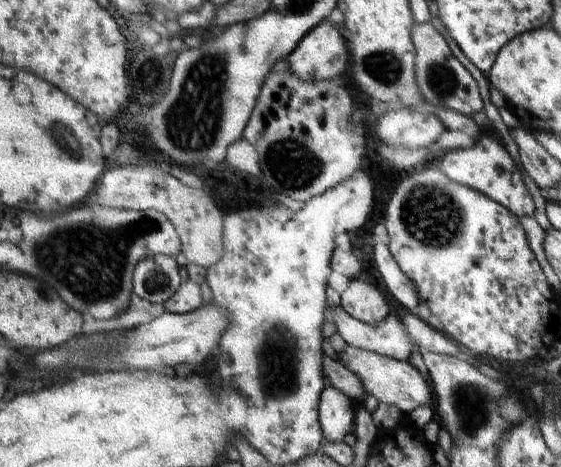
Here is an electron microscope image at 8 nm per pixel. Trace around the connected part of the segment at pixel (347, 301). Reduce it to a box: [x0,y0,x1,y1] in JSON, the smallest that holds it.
[341,278,390,324]

